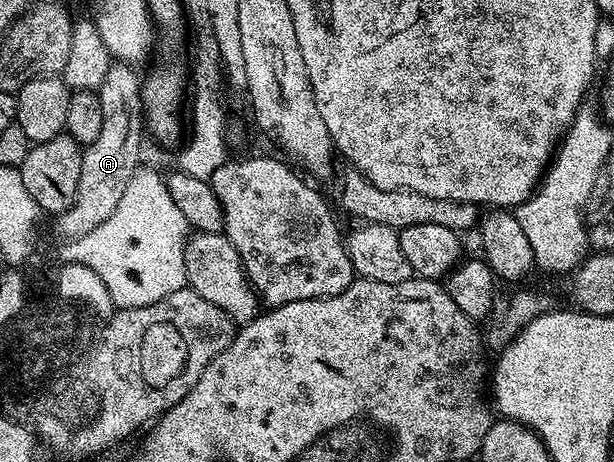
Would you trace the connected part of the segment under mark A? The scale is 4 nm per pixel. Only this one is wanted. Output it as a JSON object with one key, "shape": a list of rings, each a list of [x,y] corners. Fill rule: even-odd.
{"shape":[[[112,62],[105,81],[97,89],[102,111],[101,132],[82,150],[81,174],[74,201],[56,216],[57,231],[63,239],[79,238],[101,225],[115,210],[127,182],[140,164],[143,135],[145,139],[144,105],[142,80],[134,71],[130,64]]]}

